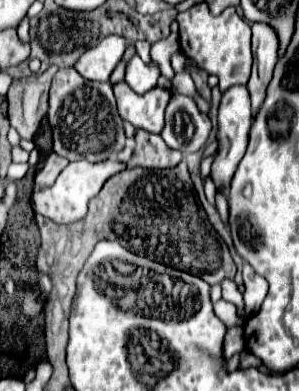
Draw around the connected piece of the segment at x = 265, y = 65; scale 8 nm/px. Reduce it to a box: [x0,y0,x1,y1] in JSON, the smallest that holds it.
[248,24,278,114]

